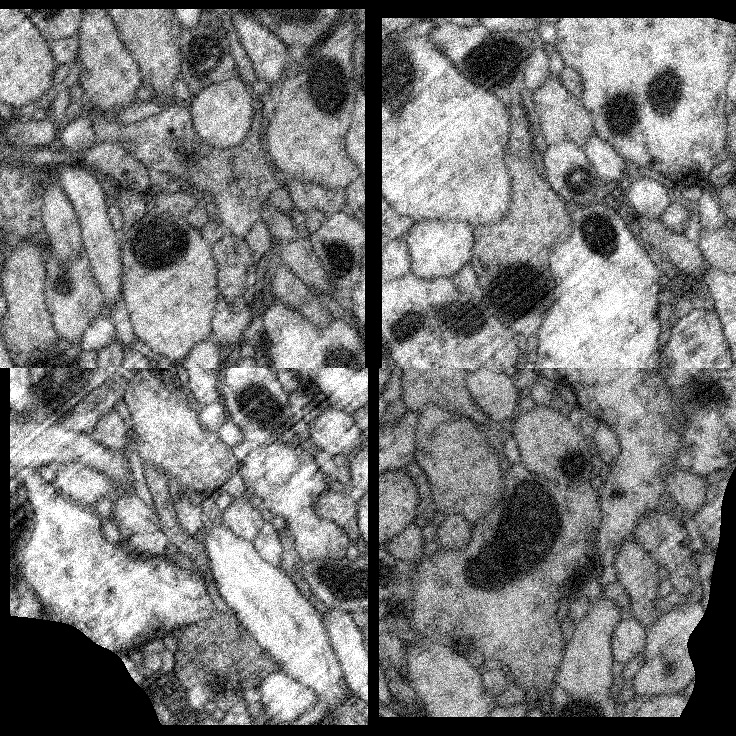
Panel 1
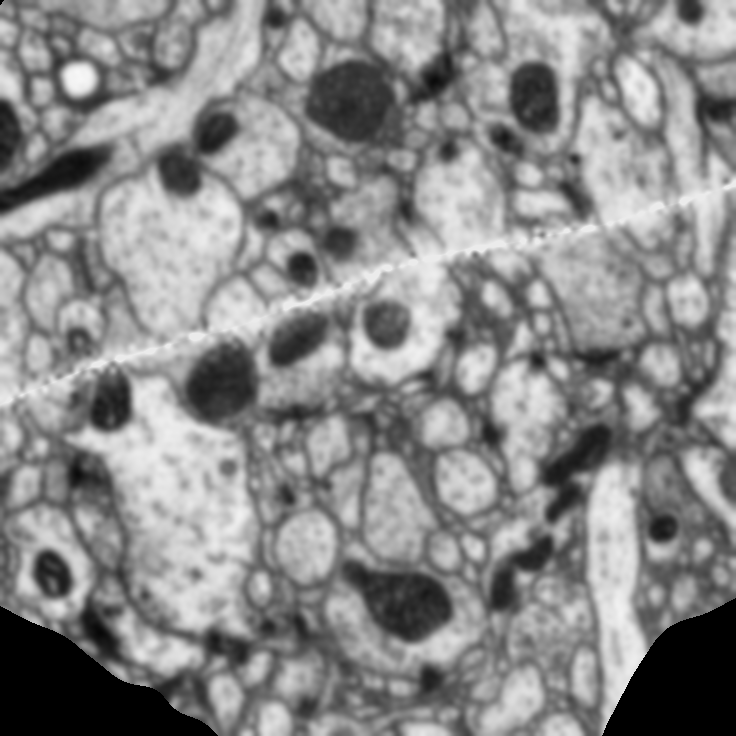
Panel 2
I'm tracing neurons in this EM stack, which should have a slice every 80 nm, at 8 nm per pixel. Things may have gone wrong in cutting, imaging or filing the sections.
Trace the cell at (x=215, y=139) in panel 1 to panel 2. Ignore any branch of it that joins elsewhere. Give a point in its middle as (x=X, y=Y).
(x=298, y=57)

